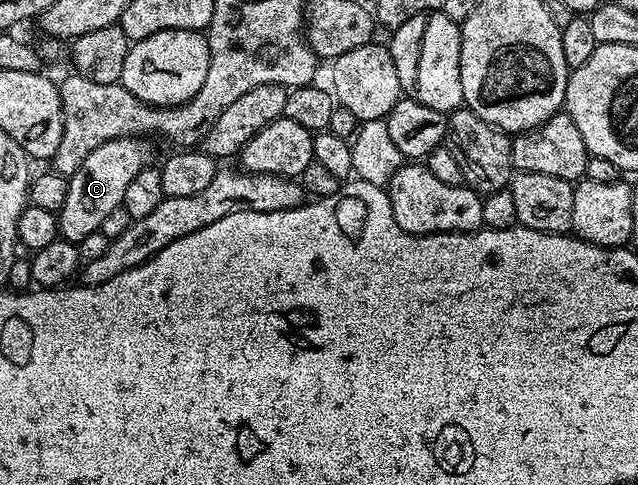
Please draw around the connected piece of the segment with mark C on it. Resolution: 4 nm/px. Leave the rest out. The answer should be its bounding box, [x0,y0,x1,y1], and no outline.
[58,138,149,244]

